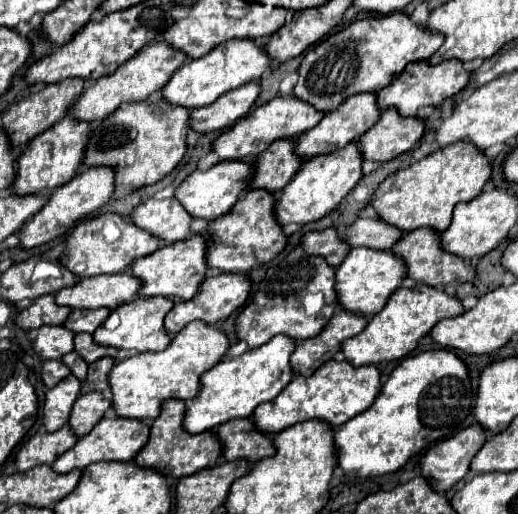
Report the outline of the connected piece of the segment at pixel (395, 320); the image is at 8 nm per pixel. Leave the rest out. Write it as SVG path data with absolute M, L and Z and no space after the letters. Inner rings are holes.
M417 283L411 289L401 287L389 297L387 305L377 315L373 315L369 319L367 327L359 335L343 341L345 359L349 363L353 363L355 367L403 359L405 355L409 355L419 345L419 341L423 337L427 337L431 333L431 329L441 319L459 317L463 311L465 311L465 307L461 305L461 301L455 295L449 295L441 289L429 287L425 283Z

